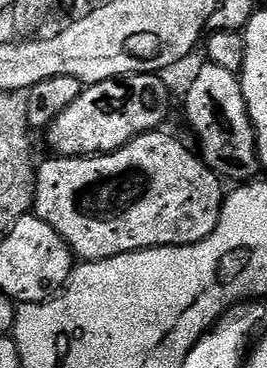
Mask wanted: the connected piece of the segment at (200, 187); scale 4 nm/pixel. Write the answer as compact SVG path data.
M158 130L105 156L57 156L40 161L32 211L65 239L69 251L81 262L148 248L198 244L219 222L223 180L193 152L183 141Z

